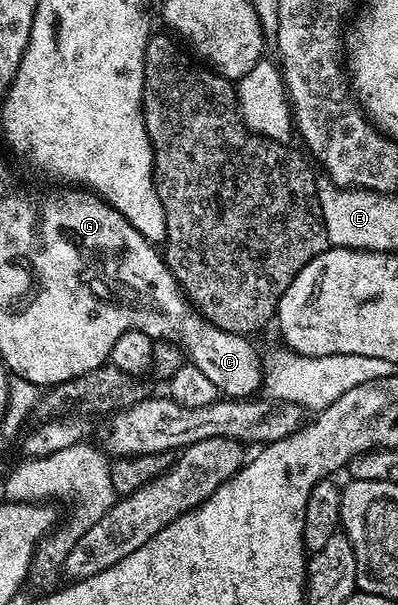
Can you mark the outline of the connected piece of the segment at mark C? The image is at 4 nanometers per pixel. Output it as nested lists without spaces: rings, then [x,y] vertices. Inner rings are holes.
[[[197,313],[185,314],[185,321],[181,323],[183,347],[189,350],[188,357],[191,363],[197,366],[215,385],[222,396],[233,400],[248,400],[256,396],[257,390],[263,387],[263,371],[261,375],[261,363],[257,360],[257,351],[248,342],[246,336],[236,335],[230,331],[221,331],[214,327],[208,319]]]

